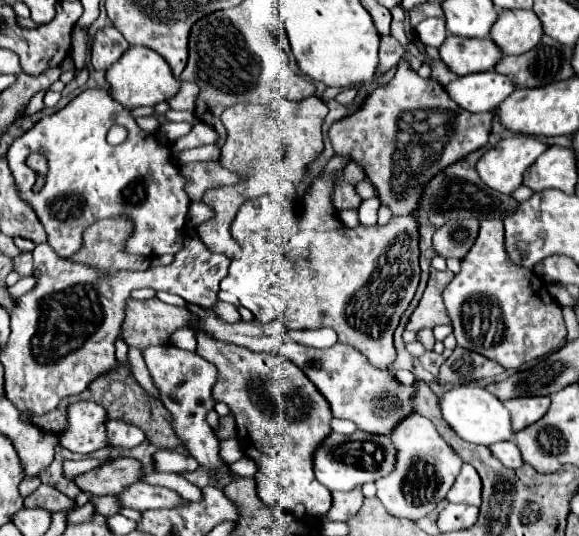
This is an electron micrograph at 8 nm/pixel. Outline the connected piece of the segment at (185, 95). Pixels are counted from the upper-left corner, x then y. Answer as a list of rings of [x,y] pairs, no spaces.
[[[183,81],[179,93],[173,99],[169,99],[169,105],[171,105],[171,109],[189,109],[189,111],[193,111],[197,95],[199,95],[199,87],[195,83]]]

